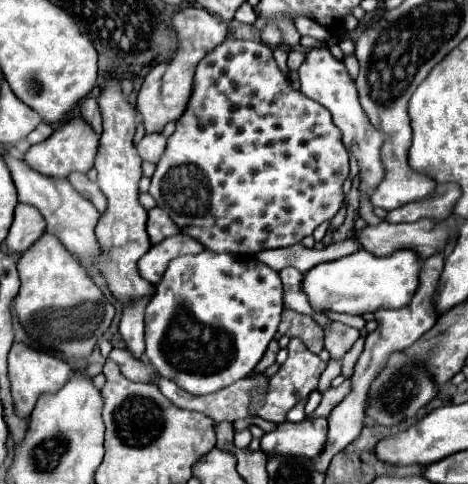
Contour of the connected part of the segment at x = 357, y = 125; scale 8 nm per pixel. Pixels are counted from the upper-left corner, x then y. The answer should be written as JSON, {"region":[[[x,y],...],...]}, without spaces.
{"region":[[[313,48],[305,54],[303,64],[299,66],[299,80],[301,80],[301,92],[311,100],[323,104],[333,114],[333,124],[341,130],[345,146],[353,150],[353,154],[357,156],[359,176],[361,176],[361,186],[359,186],[361,194],[373,194],[375,184],[379,184],[385,174],[381,166],[381,156],[379,156],[381,134],[375,130],[375,126],[371,126],[367,114],[363,112],[355,90],[355,82],[349,78],[343,62],[335,60],[327,48]]]}

